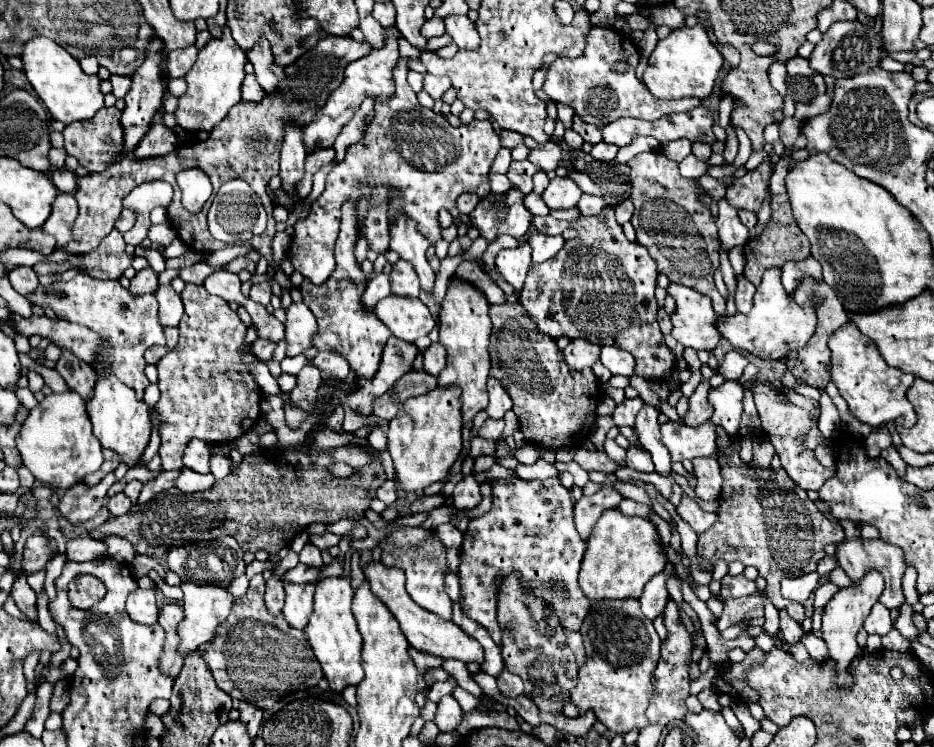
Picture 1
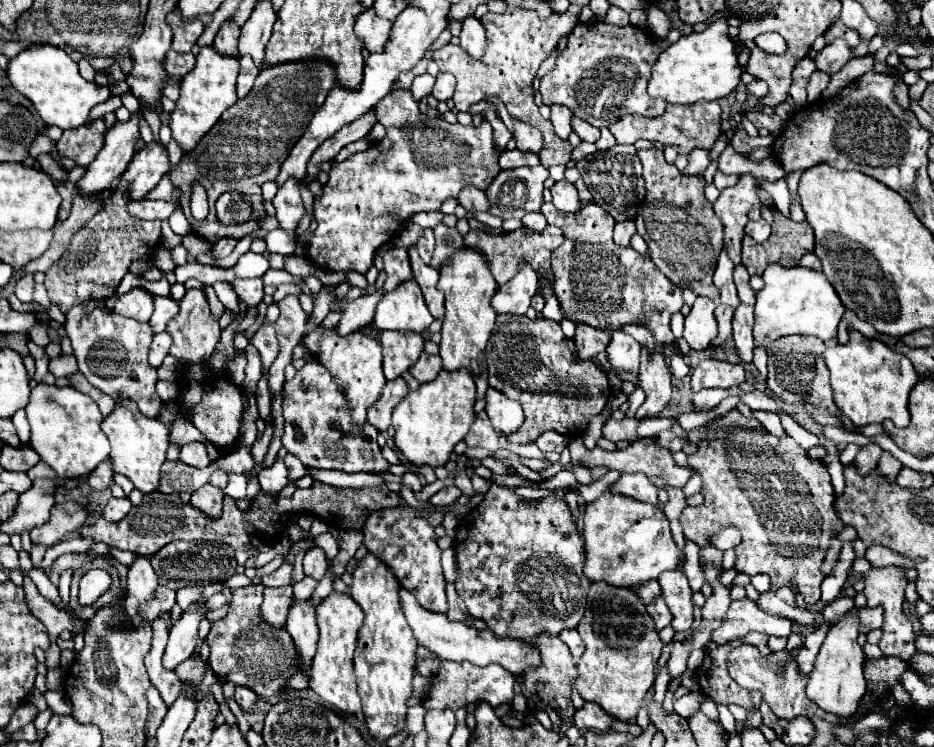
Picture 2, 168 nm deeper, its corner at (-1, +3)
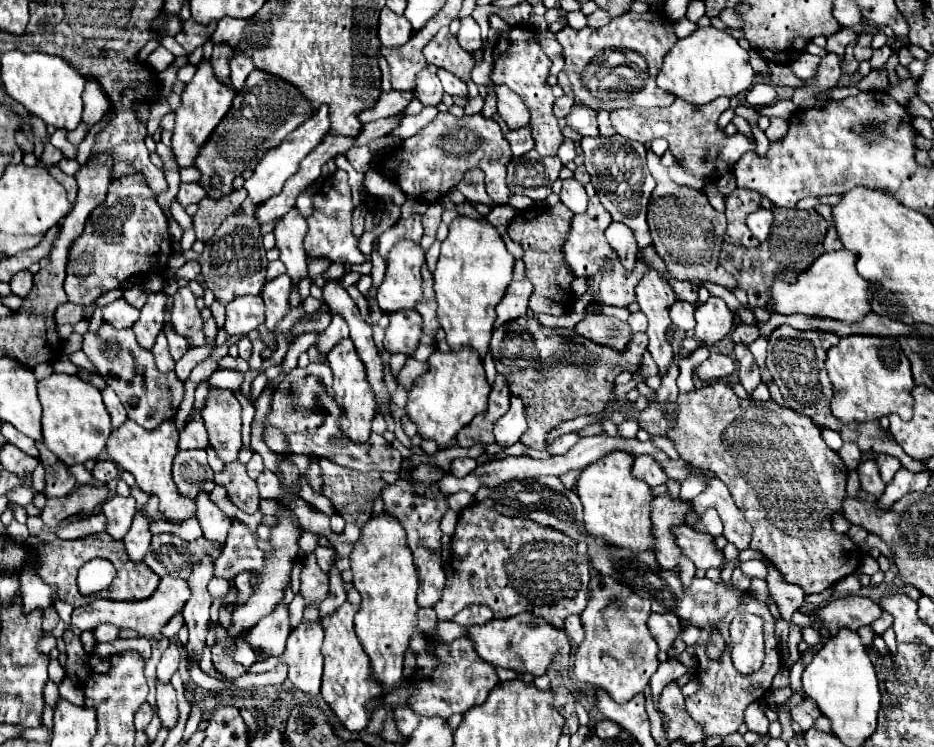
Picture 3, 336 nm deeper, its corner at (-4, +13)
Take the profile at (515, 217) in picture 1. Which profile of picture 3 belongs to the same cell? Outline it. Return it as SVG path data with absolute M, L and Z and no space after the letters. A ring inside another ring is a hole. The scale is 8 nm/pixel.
M528 151L508 163L508 185L512 193L544 201L552 193L552 183L558 179L562 167L558 157L542 157L536 151Z

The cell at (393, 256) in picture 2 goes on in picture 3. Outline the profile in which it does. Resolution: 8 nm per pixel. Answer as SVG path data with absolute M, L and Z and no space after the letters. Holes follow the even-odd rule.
M418 213L410 215L408 219L398 219L390 229L386 229L380 235L380 255L386 259L392 243L398 243L400 239L420 241L422 233L424 233L424 227L422 227L422 217Z

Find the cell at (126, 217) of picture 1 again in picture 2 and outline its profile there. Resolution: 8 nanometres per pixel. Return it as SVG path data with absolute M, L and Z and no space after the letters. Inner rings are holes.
M129 201L127 209L129 209L129 215L133 219L139 219L139 221L153 221L153 219L167 219L171 215L171 211L175 209L177 205L173 203L167 203L167 201Z

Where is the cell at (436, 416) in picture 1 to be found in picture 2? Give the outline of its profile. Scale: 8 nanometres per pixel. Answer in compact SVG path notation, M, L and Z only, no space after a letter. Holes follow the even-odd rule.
M467 369L459 371L441 371L435 381L423 383L419 389L411 391L395 409L393 409L393 429L395 445L403 459L413 467L443 467L455 445L467 435L475 413L475 381Z

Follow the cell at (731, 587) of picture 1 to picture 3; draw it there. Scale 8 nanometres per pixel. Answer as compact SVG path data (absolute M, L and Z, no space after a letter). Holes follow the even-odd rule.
M850 595L844 599L836 599L828 603L826 607L814 609L828 629L830 635L836 635L840 627L848 627L850 631L856 631L862 625L870 625L874 619L882 615L882 609L868 597Z

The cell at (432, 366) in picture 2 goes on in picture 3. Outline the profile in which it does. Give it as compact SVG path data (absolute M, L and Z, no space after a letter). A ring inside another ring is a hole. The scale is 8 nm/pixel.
M408 357L406 365L402 367L402 371L400 371L398 377L396 377L396 383L402 385L404 389L410 389L412 383L414 383L420 375L424 375L424 371L428 371L428 363L420 363L420 361L416 361L414 357Z

